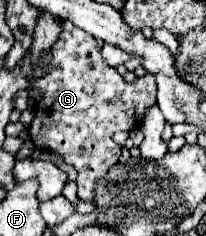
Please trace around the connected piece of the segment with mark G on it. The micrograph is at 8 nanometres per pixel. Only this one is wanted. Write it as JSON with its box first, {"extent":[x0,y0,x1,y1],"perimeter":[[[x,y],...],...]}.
{"extent":[23,19,157,201],"perimeter":[[[61,19],[59,39],[49,51],[39,55],[37,65],[33,63],[33,55],[29,51],[23,57],[23,75],[31,77],[35,67],[45,71],[41,77],[29,79],[31,87],[41,93],[41,99],[35,105],[35,119],[29,127],[30,139],[35,147],[37,145],[65,157],[65,161],[81,173],[79,197],[83,201],[93,201],[95,185],[119,161],[121,145],[113,141],[113,133],[139,127],[145,111],[157,105],[155,75],[147,73],[139,81],[127,83],[117,69],[113,69],[129,59],[131,53],[127,55],[127,51],[123,51],[119,45],[103,45],[101,39],[95,39],[65,19]]]}

